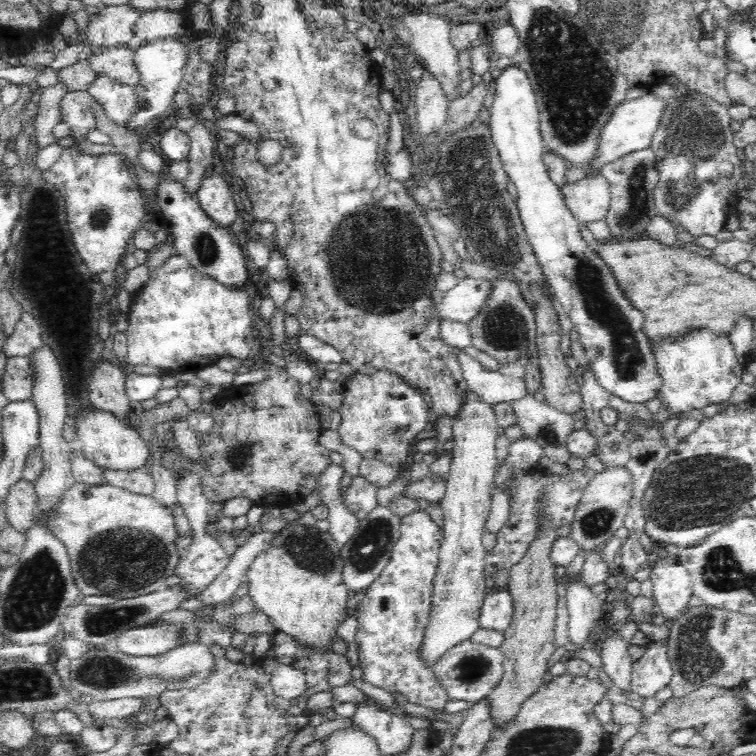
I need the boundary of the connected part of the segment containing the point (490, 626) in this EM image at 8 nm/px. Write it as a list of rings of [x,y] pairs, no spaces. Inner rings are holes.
[[[492,589],[492,594],[488,594],[483,600],[480,608],[480,616],[478,625],[487,630],[496,630],[496,632],[504,633],[511,624],[513,618],[513,600],[507,590]]]

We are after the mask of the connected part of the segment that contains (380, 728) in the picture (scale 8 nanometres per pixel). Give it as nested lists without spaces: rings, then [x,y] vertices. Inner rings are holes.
[[[368,697],[366,702],[356,703],[356,711],[351,718],[356,725],[376,737],[382,755],[400,754],[412,742],[415,729],[402,716],[380,707],[374,698]]]

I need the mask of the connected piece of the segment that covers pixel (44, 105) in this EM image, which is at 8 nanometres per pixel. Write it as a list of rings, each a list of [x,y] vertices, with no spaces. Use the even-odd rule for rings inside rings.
[[[58,81],[55,85],[42,88],[41,91],[40,104],[35,116],[35,133],[33,136],[40,149],[56,142],[52,130],[56,128],[56,124],[60,124],[59,106],[61,96],[68,90]]]

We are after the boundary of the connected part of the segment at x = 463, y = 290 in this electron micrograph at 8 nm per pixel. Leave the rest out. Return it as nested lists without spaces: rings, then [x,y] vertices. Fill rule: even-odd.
[[[466,277],[454,288],[442,293],[442,300],[433,302],[433,316],[437,320],[451,320],[468,324],[485,303],[490,280]]]

